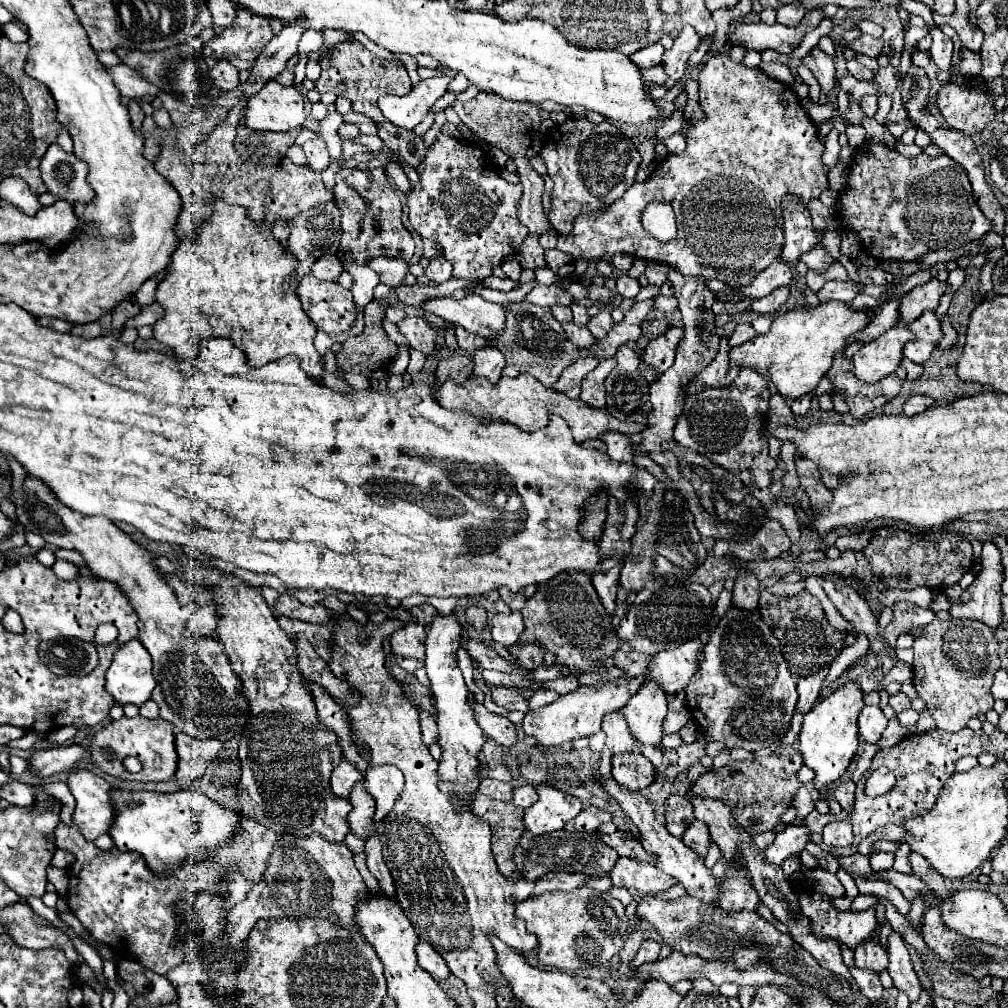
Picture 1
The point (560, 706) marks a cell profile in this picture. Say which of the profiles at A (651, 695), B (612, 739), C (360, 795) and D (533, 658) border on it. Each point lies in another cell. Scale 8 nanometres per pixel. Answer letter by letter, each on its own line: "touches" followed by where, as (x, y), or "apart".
A: touches (634, 693)
B: touches (605, 715)
C: apart
D: apart

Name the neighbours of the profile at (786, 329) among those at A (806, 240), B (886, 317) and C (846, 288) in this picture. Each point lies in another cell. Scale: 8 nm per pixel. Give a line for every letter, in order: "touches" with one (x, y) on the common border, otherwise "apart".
A: apart
B: touches (870, 321)
C: touches (837, 300)

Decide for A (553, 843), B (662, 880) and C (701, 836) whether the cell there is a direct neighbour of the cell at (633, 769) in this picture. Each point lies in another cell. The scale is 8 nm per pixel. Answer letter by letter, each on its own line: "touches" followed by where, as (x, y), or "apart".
A: apart
B: apart
C: apart

